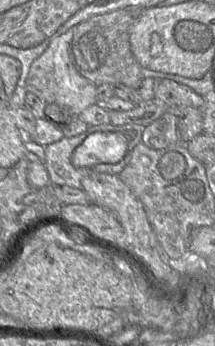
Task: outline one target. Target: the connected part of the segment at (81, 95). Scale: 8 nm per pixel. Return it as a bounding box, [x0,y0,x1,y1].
[26,27,97,117]

